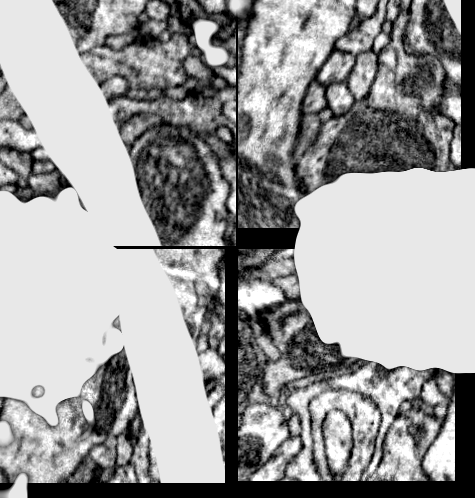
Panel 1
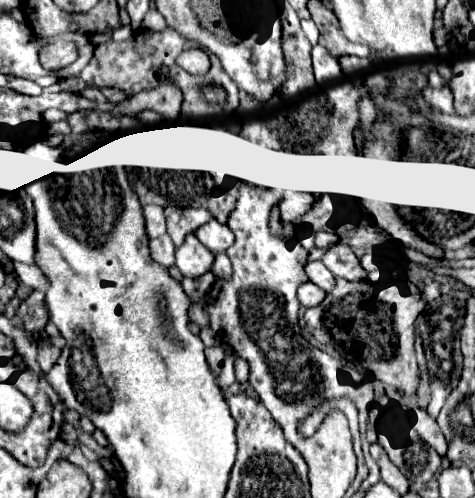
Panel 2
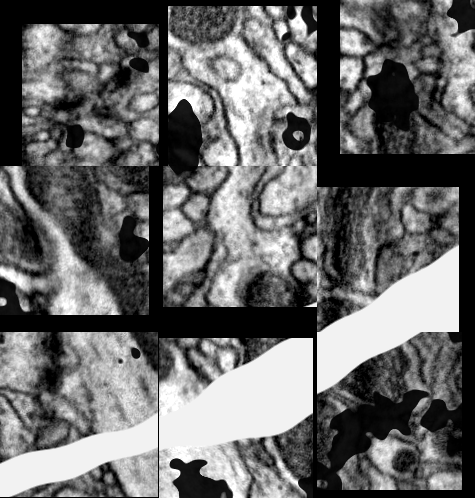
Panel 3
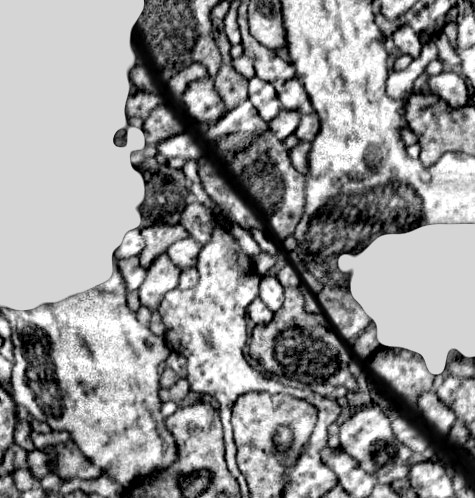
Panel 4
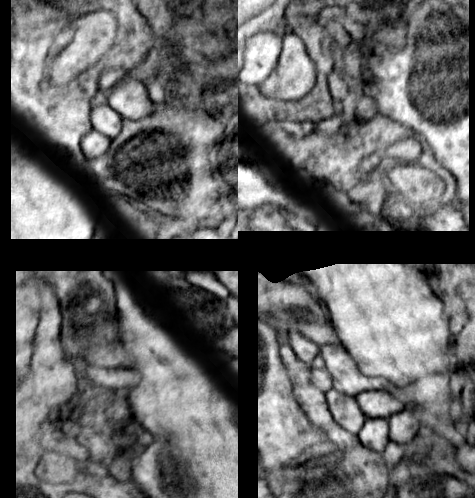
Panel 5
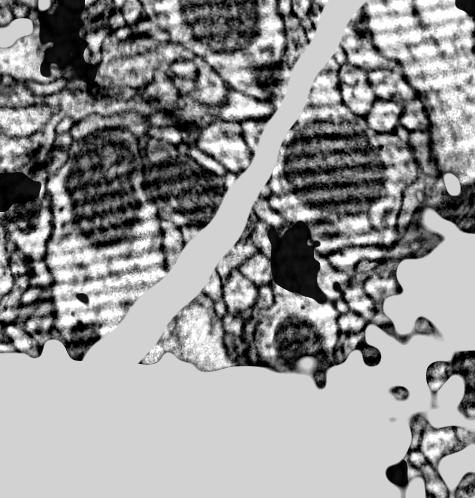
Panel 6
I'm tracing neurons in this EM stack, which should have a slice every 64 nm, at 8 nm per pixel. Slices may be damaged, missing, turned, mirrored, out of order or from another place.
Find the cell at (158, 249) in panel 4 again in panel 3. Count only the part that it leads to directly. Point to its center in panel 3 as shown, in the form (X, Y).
(144, 205)

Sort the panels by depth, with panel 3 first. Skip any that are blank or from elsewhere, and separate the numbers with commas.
3, 5, 2, 6, 1, 4

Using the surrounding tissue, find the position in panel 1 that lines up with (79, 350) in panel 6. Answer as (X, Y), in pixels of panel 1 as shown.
(122, 368)

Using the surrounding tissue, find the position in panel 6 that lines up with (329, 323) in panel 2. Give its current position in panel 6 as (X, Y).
(370, 352)

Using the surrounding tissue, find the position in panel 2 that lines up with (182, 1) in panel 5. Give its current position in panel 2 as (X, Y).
(396, 151)

